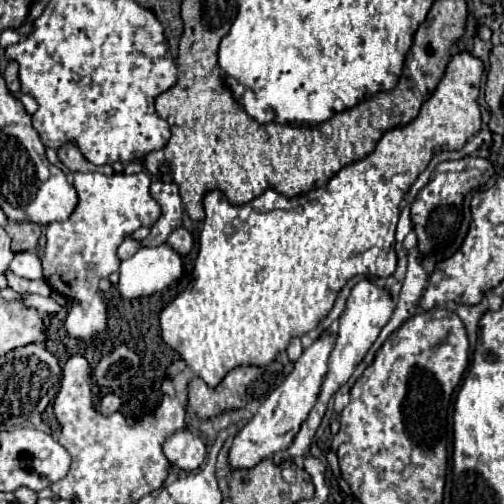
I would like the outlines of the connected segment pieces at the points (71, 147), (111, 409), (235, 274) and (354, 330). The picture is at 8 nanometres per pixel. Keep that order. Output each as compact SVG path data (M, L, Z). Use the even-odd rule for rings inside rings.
M68 142L68 144L64 144L64 146L58 148L58 158L60 158L72 172L102 172L102 174L108 174L108 176L114 172L112 166L109 164L104 164L104 166L94 166L94 164L90 164L90 162L82 156L80 148L78 148L76 144L72 144L72 142Z
M106 394L102 398L102 402L100 402L100 412L104 416L110 416L110 414L114 414L120 408L120 404L122 404L122 400L116 394Z
M462 52L462 54L456 54L448 68L446 68L446 74L444 78L440 80L440 84L436 86L436 90L432 92L432 96L422 104L420 108L420 114L418 118L414 118L410 124L402 126L402 128L394 128L394 130L388 130L382 140L376 144L374 152L370 152L366 158L354 162L354 164L348 164L344 166L326 186L322 188L314 188L310 190L308 194L304 196L298 196L298 198L286 198L282 194L278 194L276 190L266 190L262 196L254 198L252 202L248 204L242 204L242 206L232 206L226 196L220 192L220 190L212 190L206 194L204 198L204 210L206 210L206 218L204 218L204 224L202 224L202 232L200 232L200 238L198 238L198 258L194 262L194 280L192 280L192 286L188 286L174 302L170 302L162 314L160 314L160 328L162 328L162 338L164 342L174 348L186 362L186 366L196 374L200 376L210 388L216 388L220 384L220 380L234 368L238 366L266 366L270 364L278 352L286 350L290 340L294 336L304 336L308 334L310 330L314 330L320 320L326 318L326 314L332 310L332 304L338 296L338 292L346 286L346 282L354 276L370 276L370 278L388 278L394 270L396 270L396 252L394 252L394 232L396 232L396 222L398 222L398 216L400 216L400 200L404 198L404 194L410 190L410 186L414 184L414 180L418 178L420 172L424 172L424 168L428 166L428 162L432 160L434 152L442 150L444 144L454 144L454 150L462 150L466 140L476 134L480 128L482 128L482 118L480 118L480 108L478 108L478 88L480 88L480 78L482 78L482 72L484 72L484 64L470 56L468 52Z
M362 280L358 282L348 300L346 300L346 308L338 320L338 330L334 334L334 350L330 352L330 358L328 358L328 372L324 376L324 382L322 382L322 388L320 388L320 394L318 394L318 400L314 404L314 408L310 410L308 418L304 420L304 424L300 426L300 432L294 436L292 444L288 446L286 450L286 458L288 460L294 460L294 458L300 458L300 456L308 456L308 450L310 450L310 442L322 422L322 416L326 412L326 406L332 398L332 394L348 382L348 378L352 376L354 368L358 362L362 362L362 358L366 356L366 352L370 350L370 346L374 344L374 340L378 338L378 332L384 328L384 324L390 320L394 312L394 300L390 300L390 294L378 286L374 286L370 280Z

